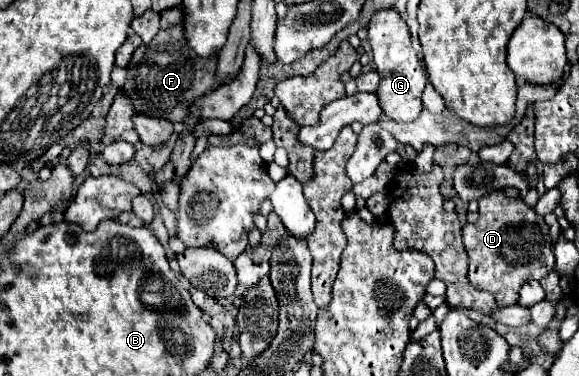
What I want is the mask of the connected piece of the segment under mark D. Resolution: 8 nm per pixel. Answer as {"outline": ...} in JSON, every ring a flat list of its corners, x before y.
{"outline":[[502,190,486,194,484,198,478,200,478,220,474,224,466,224,462,228,462,240,464,248,468,252,468,280,474,288,486,290,496,298,498,306,514,306,518,302,518,290,520,286,532,278,530,274,530,264,532,262,554,262,554,248,550,244,548,236,548,224,544,218,536,216,534,208,524,204,520,198,508,198]]}

